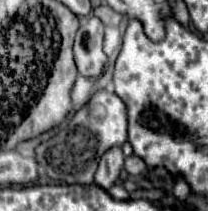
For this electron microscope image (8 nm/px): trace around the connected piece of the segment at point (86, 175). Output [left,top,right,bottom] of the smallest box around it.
[35,90,127,184]

